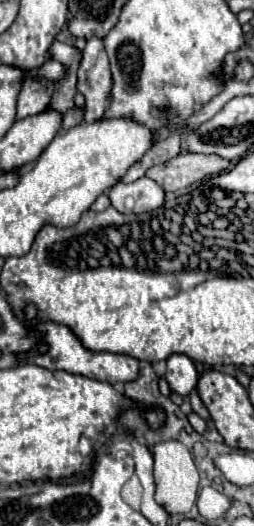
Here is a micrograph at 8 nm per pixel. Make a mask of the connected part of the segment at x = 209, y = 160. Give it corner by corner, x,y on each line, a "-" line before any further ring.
185,152
163,164
147,170
147,176
155,180
165,192
183,190
195,182
201,182
213,174
221,174
231,168
231,162
219,154
193,154

